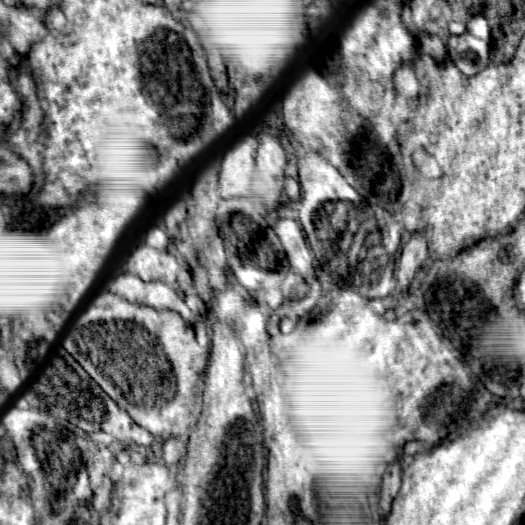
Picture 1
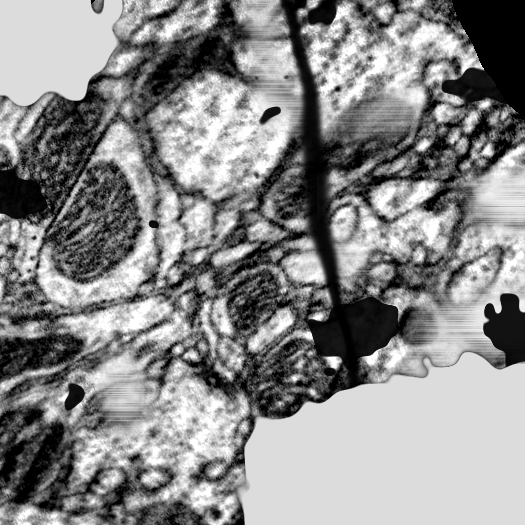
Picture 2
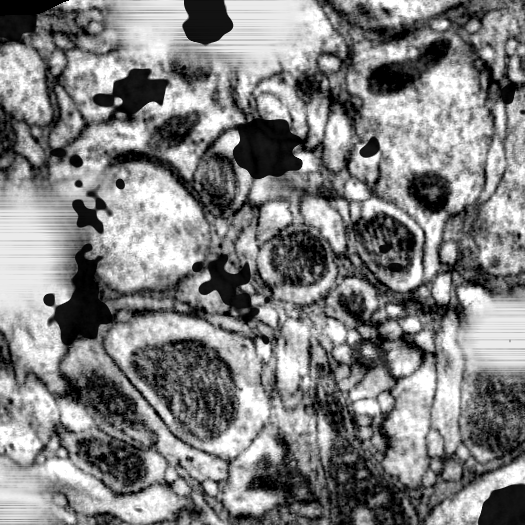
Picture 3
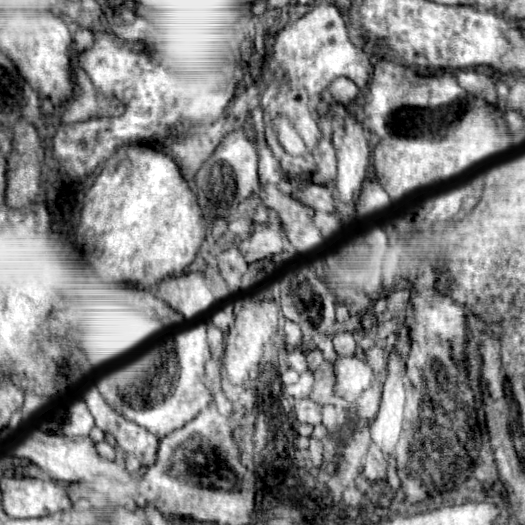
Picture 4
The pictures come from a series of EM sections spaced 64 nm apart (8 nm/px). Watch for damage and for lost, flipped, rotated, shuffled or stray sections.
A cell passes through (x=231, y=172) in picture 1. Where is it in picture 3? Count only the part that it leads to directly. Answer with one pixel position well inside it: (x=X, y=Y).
(x=275, y=215)

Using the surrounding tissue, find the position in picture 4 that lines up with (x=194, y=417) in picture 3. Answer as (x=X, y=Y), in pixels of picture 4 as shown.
(x=131, y=383)

